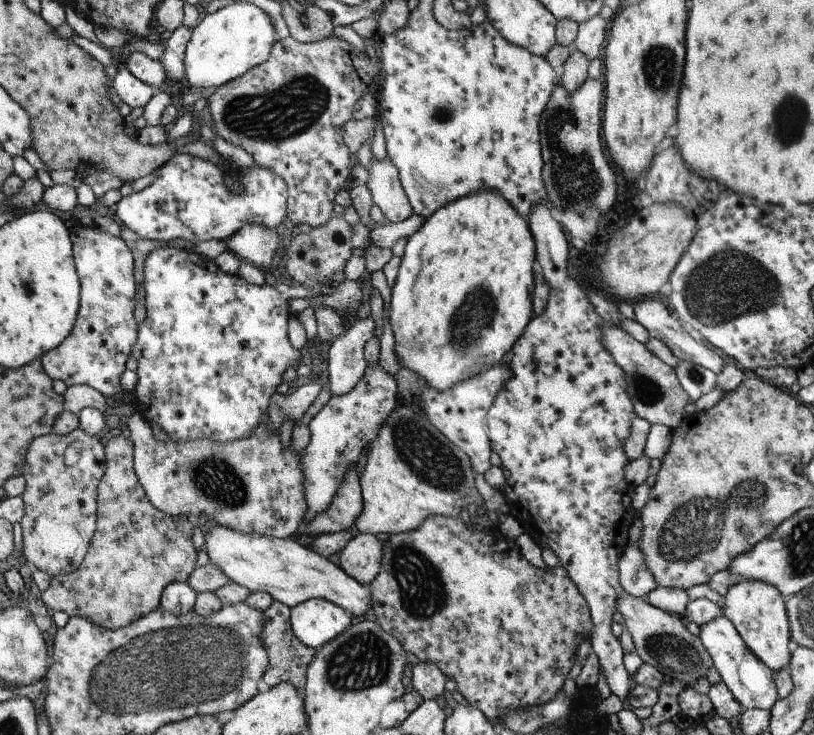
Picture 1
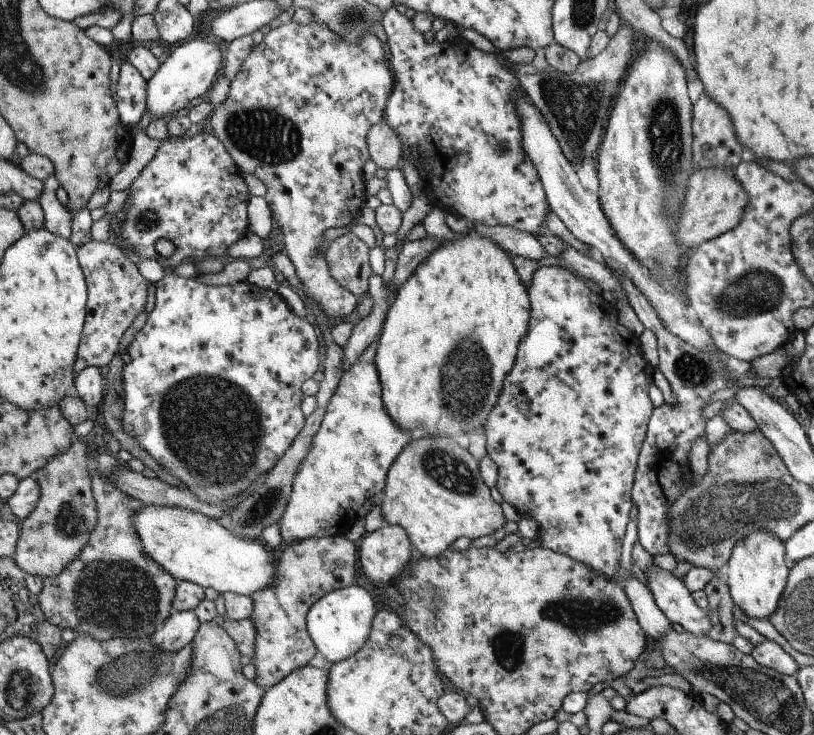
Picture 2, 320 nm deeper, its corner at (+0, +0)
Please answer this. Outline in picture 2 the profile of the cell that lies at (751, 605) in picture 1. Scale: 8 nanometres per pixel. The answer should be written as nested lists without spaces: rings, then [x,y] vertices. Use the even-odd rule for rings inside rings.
[[[756,530],[734,546],[722,575],[728,584],[734,604],[742,613],[749,618],[768,620],[778,609],[787,584],[789,570],[784,542],[766,530]]]

